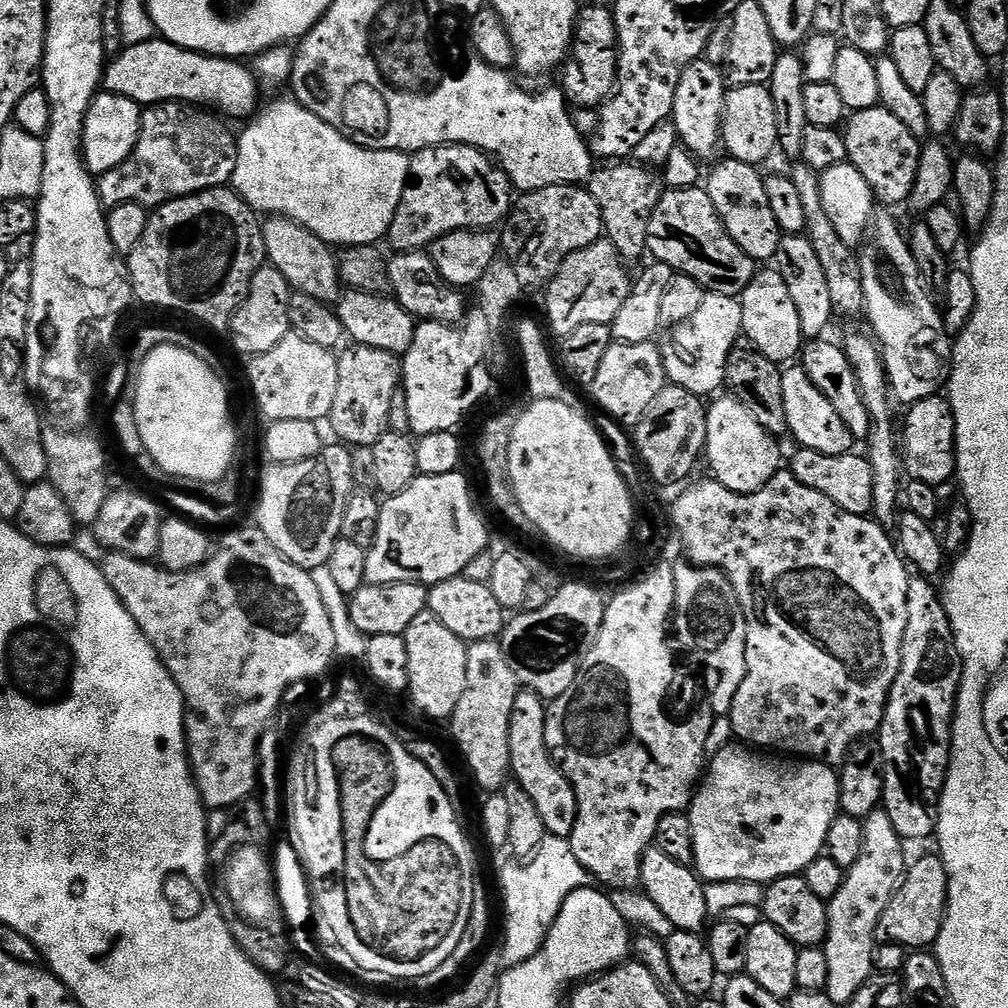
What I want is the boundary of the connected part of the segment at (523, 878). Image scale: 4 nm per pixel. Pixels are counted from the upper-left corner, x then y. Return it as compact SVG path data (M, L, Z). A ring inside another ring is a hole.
M549 836L538 846L538 850L527 857L520 864L508 864L500 872L500 888L504 891L504 908L508 913L504 916L504 928L508 933L504 936L502 951L505 965L521 964L531 958L539 948L543 948L544 939L548 937L548 931L553 922L558 918L566 898L574 894L574 890L587 888L593 883L590 873L584 869L582 862L574 858L571 839L563 836Z

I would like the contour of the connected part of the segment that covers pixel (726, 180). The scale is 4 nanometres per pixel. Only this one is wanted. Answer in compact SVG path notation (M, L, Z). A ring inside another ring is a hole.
M724 158L724 161L706 176L708 197L710 202L714 202L714 210L718 210L730 238L734 238L734 242L738 242L738 246L746 250L749 258L757 262L771 261L782 239L778 218L774 218L770 198L766 196L765 177L760 176L760 171L755 164Z

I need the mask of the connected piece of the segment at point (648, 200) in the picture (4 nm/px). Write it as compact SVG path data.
M616 162L604 167L608 168L597 167L586 182L588 193L602 210L604 236L625 262L640 260L648 252L648 231L654 206L658 206L666 191L663 175L635 162Z

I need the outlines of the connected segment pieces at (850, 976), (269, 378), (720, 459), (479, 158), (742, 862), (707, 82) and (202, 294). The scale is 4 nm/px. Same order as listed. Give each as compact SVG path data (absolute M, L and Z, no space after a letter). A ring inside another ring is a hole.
M881 806L876 808L863 819L864 841L862 842L862 854L852 868L844 873L842 890L834 894L832 900L827 901L828 906L828 936L824 939L823 949L826 954L827 969L830 970L830 978L826 980L826 994L837 1006L847 1006L850 998L862 990L864 983L874 975L872 968L876 964L876 948L878 949L878 933L882 925L880 920L885 919L884 911L890 905L890 898L900 889L900 883L904 880L906 871L906 859L904 860L905 841L902 840L894 825L890 822L890 814Z
M290 334L274 346L274 350L266 350L266 354L251 357L248 364L248 384L252 387L252 396L265 416L265 421L285 420L286 418L306 418L323 421L334 406L334 393L338 390L337 353L330 348L317 346L315 342L306 342L306 338Z
M724 394L716 399L711 401L713 404L707 405L704 443L706 464L708 460L712 467L711 475L722 486L735 492L756 492L766 486L766 482L770 482L776 472L781 471L777 437L767 432L762 422L758 422L758 418L754 418L754 414L750 414L750 410L746 410L746 406L742 406L742 402L735 396Z
M441 144L438 148L424 148L411 157L408 187L390 222L386 240L396 247L397 253L419 252L451 232L461 232L467 228L492 230L503 225L508 219L508 213L512 211L513 203L512 181L504 169L493 163L479 148L469 148L467 144Z
M729 743L728 747L723 748L717 756L711 757L710 763L706 768L706 775L699 785L698 791L693 795L690 807L686 815L690 826L694 830L694 868L697 873L702 874L707 883L730 882L731 880L748 880L750 883L767 885L773 880L783 876L794 876L803 873L804 869L814 862L825 851L827 835L830 834L831 824L834 823L840 812L840 778L837 769L830 764L822 764L807 758L772 758L776 760L764 761L759 751L753 750L748 746L741 746L739 743Z
M703 58L694 61L682 74L682 82L678 82L678 94L674 94L674 110L670 119L678 130L681 145L692 151L701 162L707 162L716 151L721 151L727 97L725 73Z
M225 186L183 196L151 209L146 234L142 234L142 242L126 257L126 263L132 294L137 301L156 308L173 308L212 328L227 329L232 315L248 297L254 274L265 267L267 255L261 217L235 190Z

